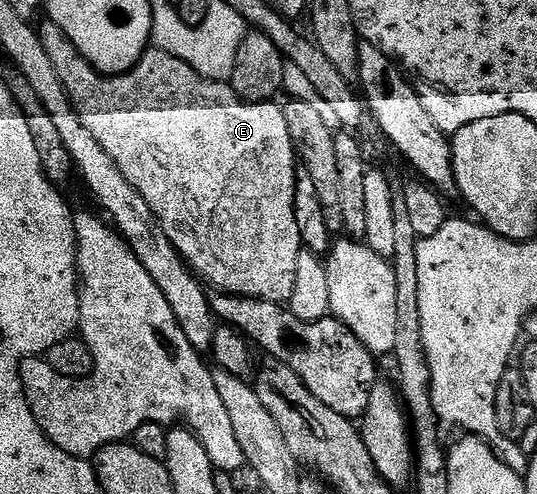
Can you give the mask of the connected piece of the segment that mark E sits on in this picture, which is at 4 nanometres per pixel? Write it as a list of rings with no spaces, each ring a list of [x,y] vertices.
[[[48,20],[42,21],[42,23],[42,26],[36,27],[37,35],[41,38],[48,59],[51,60],[51,68],[55,68],[55,73],[67,92],[69,102],[75,108],[79,120],[83,120],[83,128],[87,128],[87,132],[91,132],[91,136],[95,136],[95,140],[103,148],[103,152],[107,152],[107,156],[115,162],[119,172],[127,178],[127,184],[131,184],[131,188],[135,188],[135,192],[139,192],[139,196],[143,196],[143,200],[147,200],[147,204],[151,206],[151,212],[155,212],[163,232],[167,232],[171,244],[180,252],[182,258],[210,287],[213,285],[213,288],[218,291],[238,298],[262,298],[268,302],[288,303],[291,292],[295,288],[295,263],[299,260],[303,247],[299,236],[299,223],[295,220],[295,180],[299,159],[293,147],[291,132],[287,132],[284,109],[280,105],[276,106],[278,103],[273,100],[245,102],[236,94],[228,81],[216,82],[210,78],[204,78],[202,74],[195,72],[195,68],[183,64],[183,60],[156,48],[146,50],[143,57],[125,74],[112,76],[100,74],[79,53],[75,44],[71,44],[71,40],[67,40],[63,28],[59,28]]]

